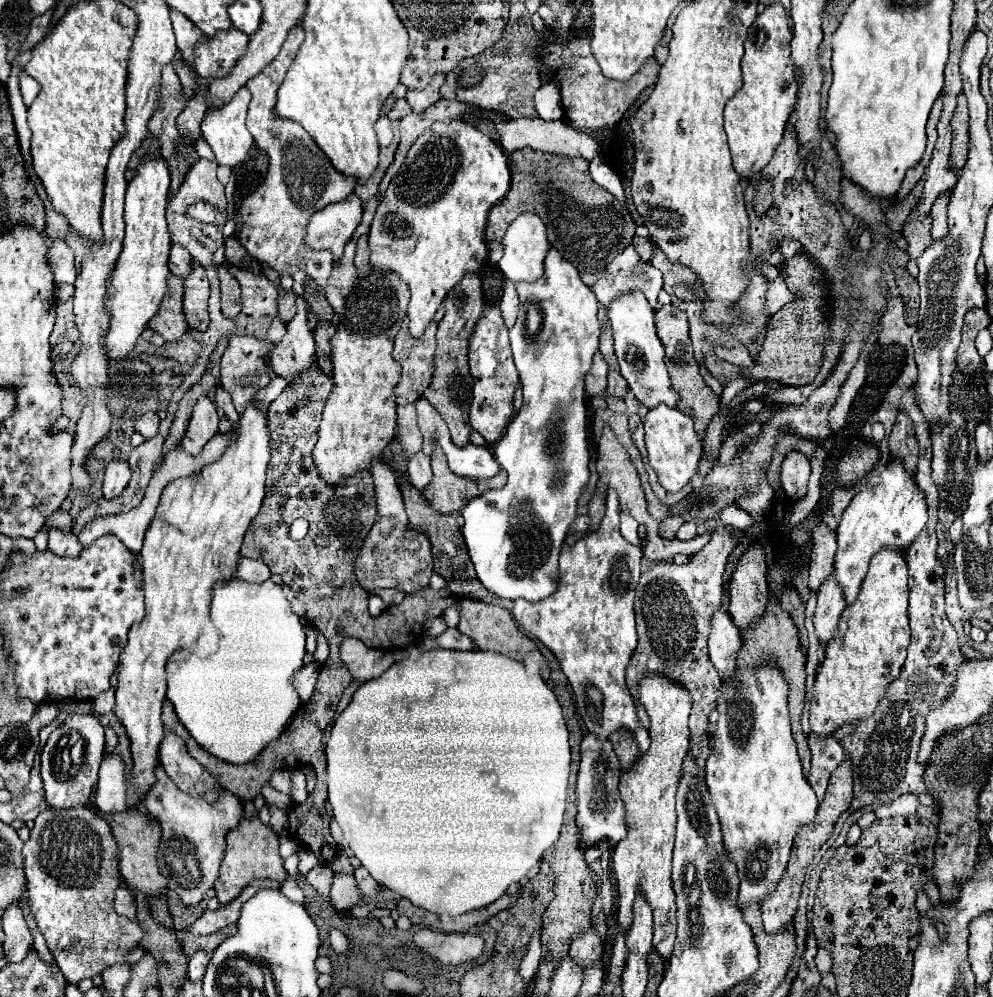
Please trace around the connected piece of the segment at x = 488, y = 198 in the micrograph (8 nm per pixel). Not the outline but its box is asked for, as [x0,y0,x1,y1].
[370,119,510,337]

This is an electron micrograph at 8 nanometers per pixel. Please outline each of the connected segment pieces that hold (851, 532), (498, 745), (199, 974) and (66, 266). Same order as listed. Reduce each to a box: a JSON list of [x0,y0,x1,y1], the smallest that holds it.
[[834,459,926,605],[312,517,570,915],[188,951,208,981],[48,239,76,283]]

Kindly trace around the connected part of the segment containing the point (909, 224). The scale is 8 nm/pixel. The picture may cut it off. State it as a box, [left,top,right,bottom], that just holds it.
[904,205,932,259]

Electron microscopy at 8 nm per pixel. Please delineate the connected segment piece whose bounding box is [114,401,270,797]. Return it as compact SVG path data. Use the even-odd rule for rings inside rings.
M258 401L250 403L240 415L240 421L234 425L232 443L224 449L222 457L188 477L170 481L158 503L156 515L146 529L144 547L140 551L140 563L144 569L144 595L146 595L146 615L138 625L130 627L128 643L120 655L118 667L118 689L114 715L126 727L134 759L134 783L140 791L140 797L154 783L154 767L158 765L158 745L164 737L164 727L160 719L162 699L166 697L166 661L172 653L182 647L185 635L194 635L196 628L203 623L212 623L209 617L210 597L216 585L226 583L234 577L236 565L240 561L240 545L250 521L258 515L264 499L264 479L266 465L270 461L270 431L266 409Z

